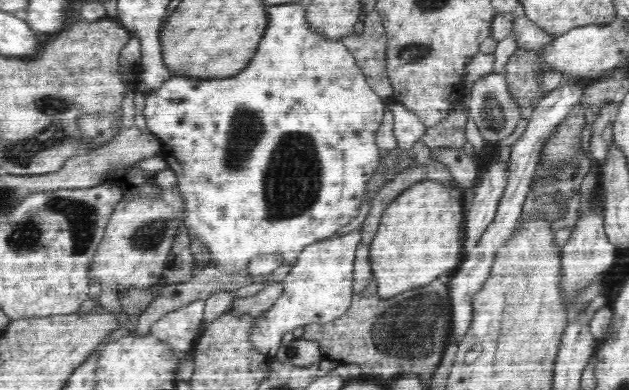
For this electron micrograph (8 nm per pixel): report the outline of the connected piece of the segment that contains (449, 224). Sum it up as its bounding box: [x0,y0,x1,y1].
[369,181,465,299]

